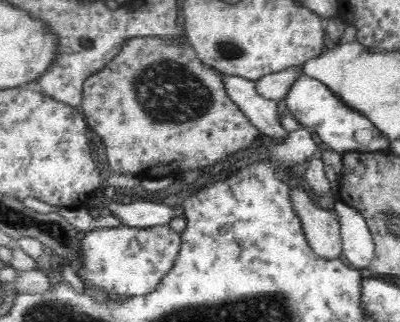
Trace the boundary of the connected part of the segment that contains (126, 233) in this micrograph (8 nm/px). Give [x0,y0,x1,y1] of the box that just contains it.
[78,225,181,297]

